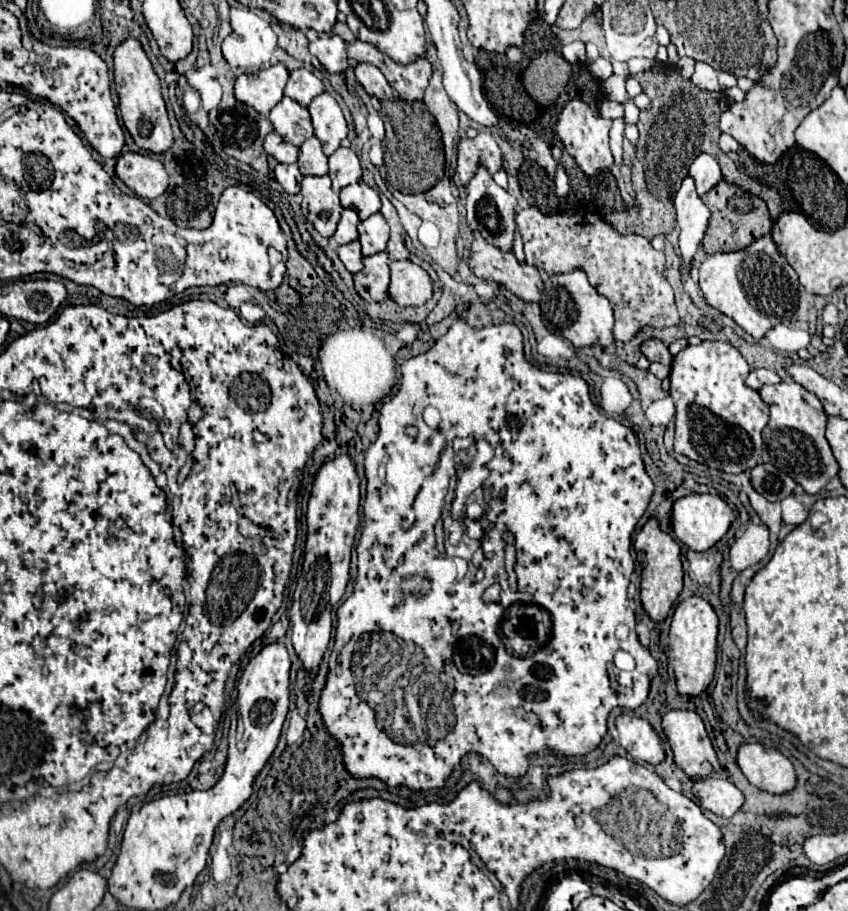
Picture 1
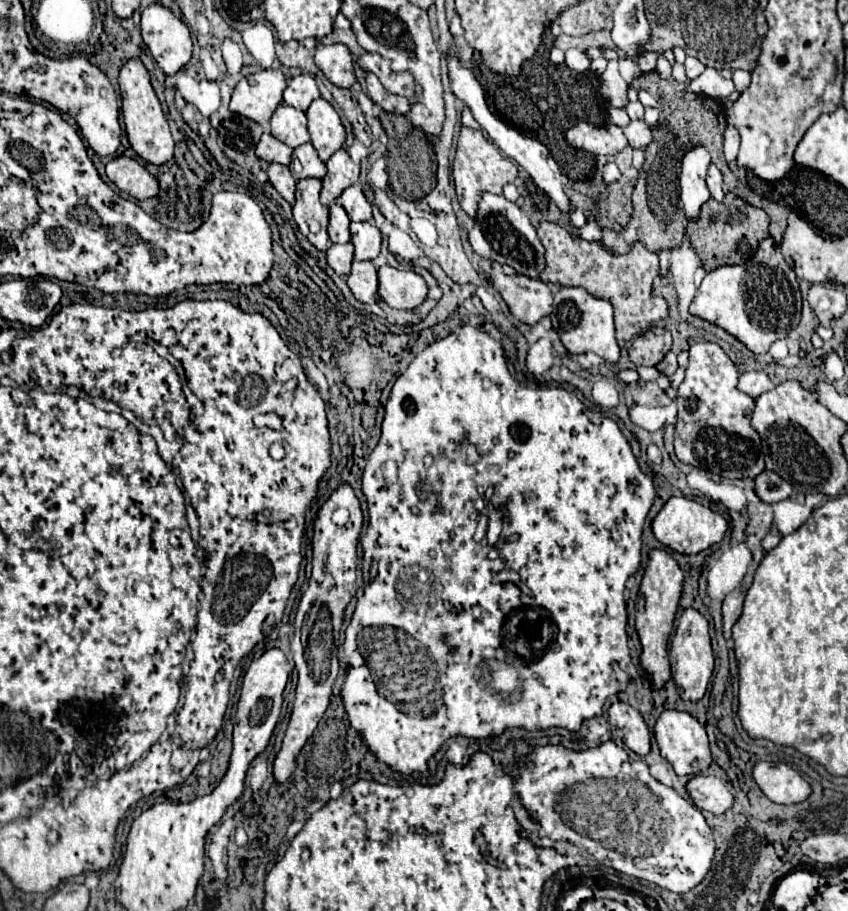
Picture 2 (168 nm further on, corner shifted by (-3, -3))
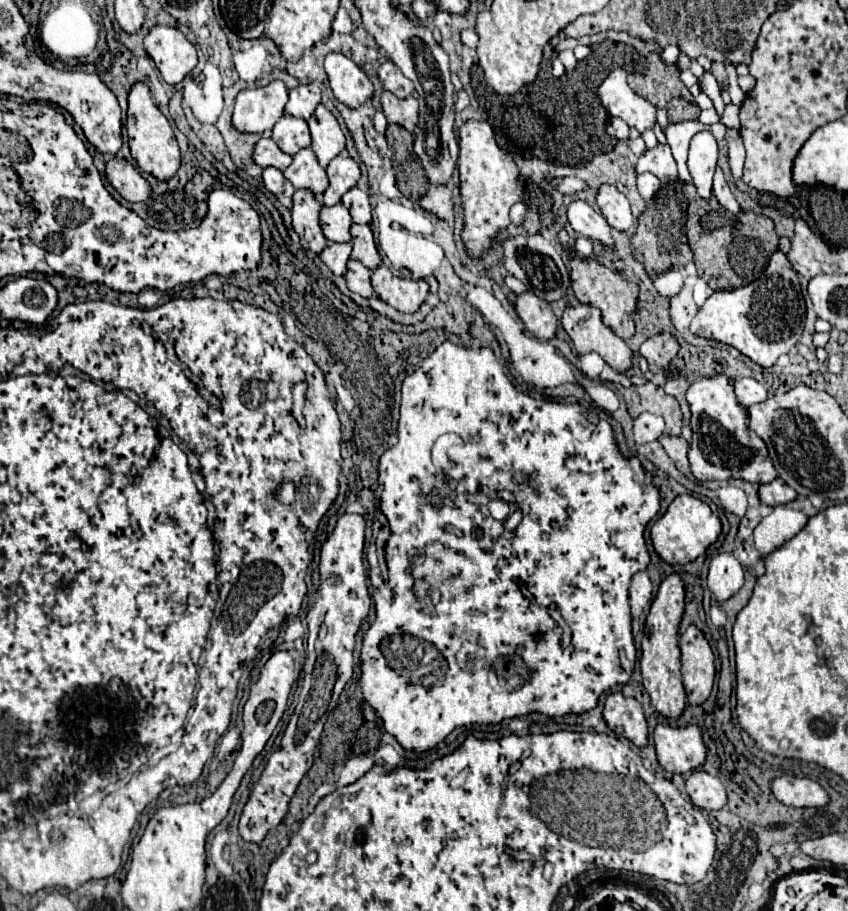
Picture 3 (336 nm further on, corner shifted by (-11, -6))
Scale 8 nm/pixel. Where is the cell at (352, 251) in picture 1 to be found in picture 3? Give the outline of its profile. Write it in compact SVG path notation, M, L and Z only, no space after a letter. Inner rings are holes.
M332 243L320 253L320 259L328 265L328 269L334 275L344 275L344 267L348 265L350 253L352 253L350 243Z

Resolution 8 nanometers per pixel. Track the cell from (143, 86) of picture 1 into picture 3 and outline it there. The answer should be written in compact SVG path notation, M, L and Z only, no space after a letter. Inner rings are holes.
M138 81L132 85L128 93L128 117L126 117L126 129L128 129L128 143L132 157L138 161L140 171L154 175L160 181L168 181L176 175L180 167L180 149L174 139L174 131L168 123L168 119L162 115L158 105L152 101L150 89L144 81Z

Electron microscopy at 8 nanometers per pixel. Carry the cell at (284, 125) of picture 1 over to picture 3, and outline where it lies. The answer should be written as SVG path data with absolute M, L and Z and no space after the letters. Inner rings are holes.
M284 115L274 125L272 139L288 155L296 155L300 149L310 147L310 143L312 143L312 137L310 137L310 131L308 131L308 123L304 119L296 119L292 115Z

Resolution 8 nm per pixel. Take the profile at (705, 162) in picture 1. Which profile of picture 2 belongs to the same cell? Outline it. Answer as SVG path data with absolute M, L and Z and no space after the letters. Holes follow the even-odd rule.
M714 164L708 166L706 186L708 186L708 190L710 190L710 194L712 194L714 200L720 202L720 200L724 198L724 192L722 192L722 174L720 174L720 170L718 170Z

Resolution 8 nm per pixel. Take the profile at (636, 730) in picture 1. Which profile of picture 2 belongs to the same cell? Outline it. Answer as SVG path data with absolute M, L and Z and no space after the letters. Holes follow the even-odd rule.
M616 700L608 708L608 722L614 722L624 734L624 744L636 752L638 756L644 756L650 752L650 732L636 708L632 708L626 702Z

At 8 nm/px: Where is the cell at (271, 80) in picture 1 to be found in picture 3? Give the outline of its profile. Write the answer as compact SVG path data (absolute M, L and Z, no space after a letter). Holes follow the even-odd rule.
M272 79L264 87L242 89L236 97L232 123L244 133L268 133L284 115L288 89L284 81Z

